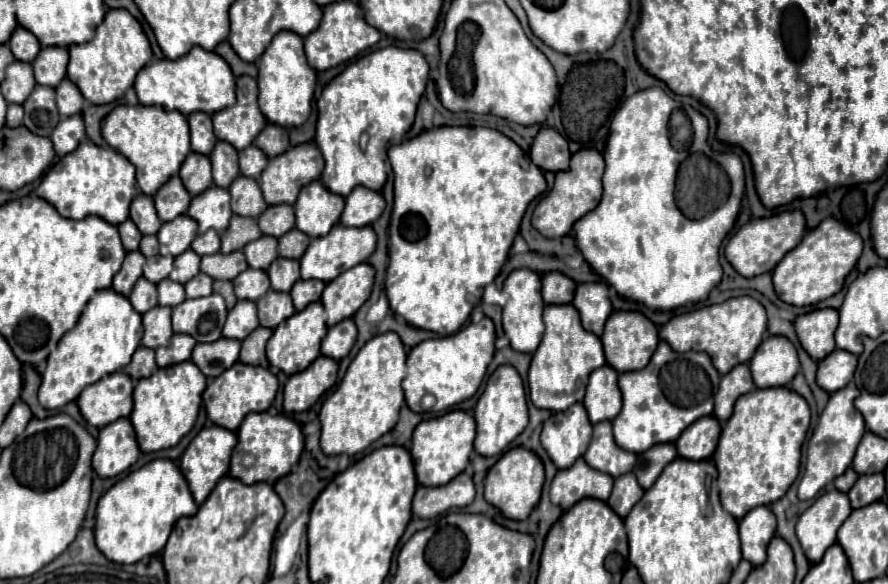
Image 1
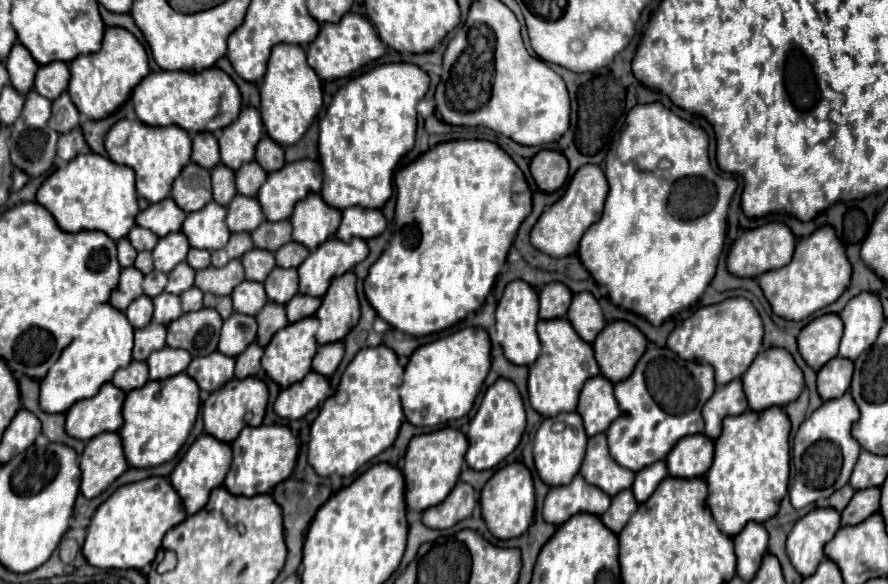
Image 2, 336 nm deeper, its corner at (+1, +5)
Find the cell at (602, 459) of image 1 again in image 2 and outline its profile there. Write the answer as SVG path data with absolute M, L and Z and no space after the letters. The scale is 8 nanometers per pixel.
M596 434L588 440L588 450L580 474L584 476L584 480L588 480L588 484L602 488L608 496L614 496L620 490L630 488L634 480L632 470L620 468L620 464L612 460L608 452L606 434Z

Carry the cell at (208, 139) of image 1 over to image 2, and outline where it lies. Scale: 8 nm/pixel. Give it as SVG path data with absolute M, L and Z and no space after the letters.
M198 132L192 138L192 162L210 170L220 162L218 142L212 132Z

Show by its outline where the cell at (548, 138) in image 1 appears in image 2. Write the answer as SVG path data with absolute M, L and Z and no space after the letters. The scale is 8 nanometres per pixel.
M540 150L530 162L530 172L542 192L554 192L568 180L568 160L558 150Z

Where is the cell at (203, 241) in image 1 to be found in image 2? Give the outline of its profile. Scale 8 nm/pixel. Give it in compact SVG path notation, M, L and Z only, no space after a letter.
M190 248L186 262L188 262L194 270L202 270L202 268L210 266L210 252L208 252L208 250L198 250L198 248Z

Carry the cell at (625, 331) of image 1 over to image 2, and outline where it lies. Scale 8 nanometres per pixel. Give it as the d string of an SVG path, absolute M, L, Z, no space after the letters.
M624 320L608 322L592 344L602 376L610 382L628 378L644 354L646 344L646 336L636 326Z

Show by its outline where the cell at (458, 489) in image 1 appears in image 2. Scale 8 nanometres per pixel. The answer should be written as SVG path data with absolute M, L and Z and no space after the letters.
M458 482L444 502L440 502L438 506L426 508L422 512L422 524L426 524L428 528L440 528L440 530L450 528L456 522L468 518L474 510L474 504L476 504L474 488L466 482Z

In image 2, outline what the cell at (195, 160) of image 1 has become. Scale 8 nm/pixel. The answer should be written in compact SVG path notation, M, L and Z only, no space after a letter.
M190 162L188 166L184 166L180 176L174 180L170 196L186 214L200 210L204 204L212 200L210 172Z

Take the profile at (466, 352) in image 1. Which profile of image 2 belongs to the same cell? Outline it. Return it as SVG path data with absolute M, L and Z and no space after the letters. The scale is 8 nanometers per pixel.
M468 326L468 328L456 330L448 336L442 336L434 342L420 346L410 356L404 369L403 383L400 386L400 398L402 398L402 408L404 408L406 420L414 426L438 426L448 420L462 418L464 414L470 412L470 408L486 380L488 370L490 370L490 338L484 328Z

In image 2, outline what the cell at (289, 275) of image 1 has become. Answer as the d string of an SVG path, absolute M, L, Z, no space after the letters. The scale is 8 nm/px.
M274 268L264 280L268 300L286 304L298 292L298 272L296 268Z

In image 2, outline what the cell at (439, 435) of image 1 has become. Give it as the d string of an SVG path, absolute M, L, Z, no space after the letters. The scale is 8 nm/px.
M440 428L430 434L414 436L410 440L402 468L406 478L406 504L410 510L422 512L424 508L440 504L448 496L448 492L458 482L466 450L468 450L466 436L454 428Z

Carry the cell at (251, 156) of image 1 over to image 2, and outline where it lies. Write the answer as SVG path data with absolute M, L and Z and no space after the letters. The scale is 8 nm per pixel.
M252 160L248 164L242 164L236 170L236 188L244 196L256 196L260 190L260 184L264 184L266 176L268 176L266 170L258 162Z

